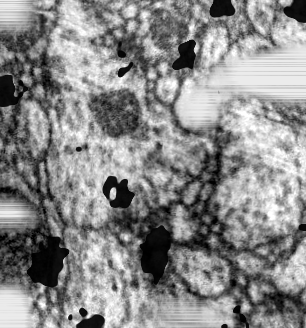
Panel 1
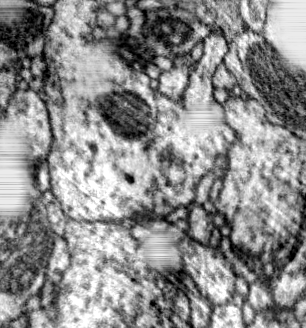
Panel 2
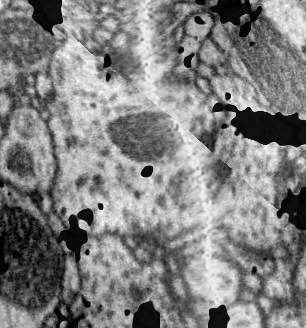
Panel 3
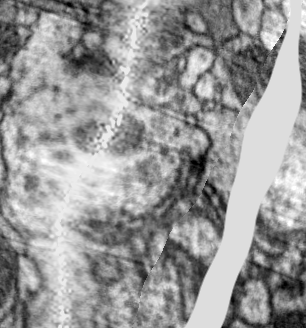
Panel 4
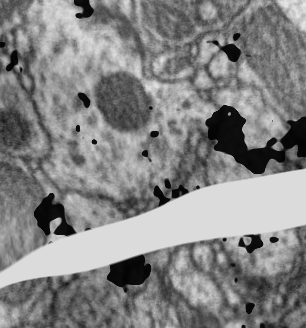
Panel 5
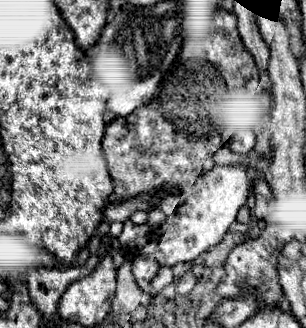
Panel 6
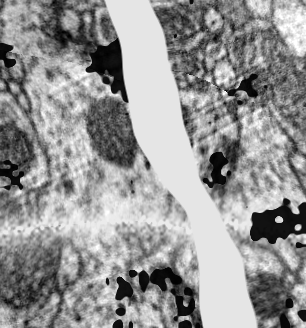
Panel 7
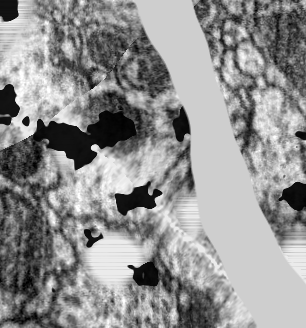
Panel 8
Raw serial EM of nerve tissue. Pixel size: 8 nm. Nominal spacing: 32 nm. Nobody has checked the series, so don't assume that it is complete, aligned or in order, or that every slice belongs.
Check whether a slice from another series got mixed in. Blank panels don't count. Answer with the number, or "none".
6

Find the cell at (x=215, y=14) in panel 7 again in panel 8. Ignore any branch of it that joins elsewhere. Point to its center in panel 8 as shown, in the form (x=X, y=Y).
(x=232, y=0)

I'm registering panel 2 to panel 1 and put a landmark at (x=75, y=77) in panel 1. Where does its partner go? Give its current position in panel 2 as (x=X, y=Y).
(x=73, y=74)

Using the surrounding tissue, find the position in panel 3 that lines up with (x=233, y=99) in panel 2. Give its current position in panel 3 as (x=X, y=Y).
(x=221, y=73)

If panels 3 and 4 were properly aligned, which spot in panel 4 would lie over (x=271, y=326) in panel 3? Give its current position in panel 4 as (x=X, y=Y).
(x=275, y=305)

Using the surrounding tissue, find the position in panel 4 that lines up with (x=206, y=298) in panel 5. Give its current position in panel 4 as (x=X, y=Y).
(x=208, y=247)

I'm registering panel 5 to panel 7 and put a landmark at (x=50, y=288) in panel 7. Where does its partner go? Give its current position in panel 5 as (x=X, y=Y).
(x=43, y=285)

